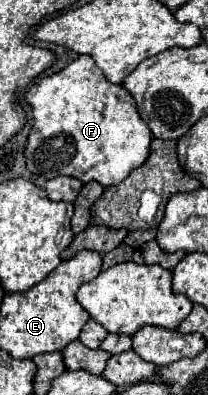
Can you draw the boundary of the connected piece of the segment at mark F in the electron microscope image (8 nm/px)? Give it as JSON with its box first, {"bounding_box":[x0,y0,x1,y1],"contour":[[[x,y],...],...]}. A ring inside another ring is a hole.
{"bounding_box":[24,56,152,186],"contour":[[[78,56],[64,70],[32,84],[24,98],[32,108],[34,120],[24,156],[26,168],[36,176],[44,176],[48,180],[56,176],[72,176],[76,180],[82,180],[84,184],[96,180],[102,186],[112,186],[120,184],[120,180],[124,180],[130,170],[138,168],[148,158],[152,134],[140,120],[134,98],[128,96],[128,92],[120,84],[110,84],[96,68],[96,64],[92,64],[90,56]]]}

